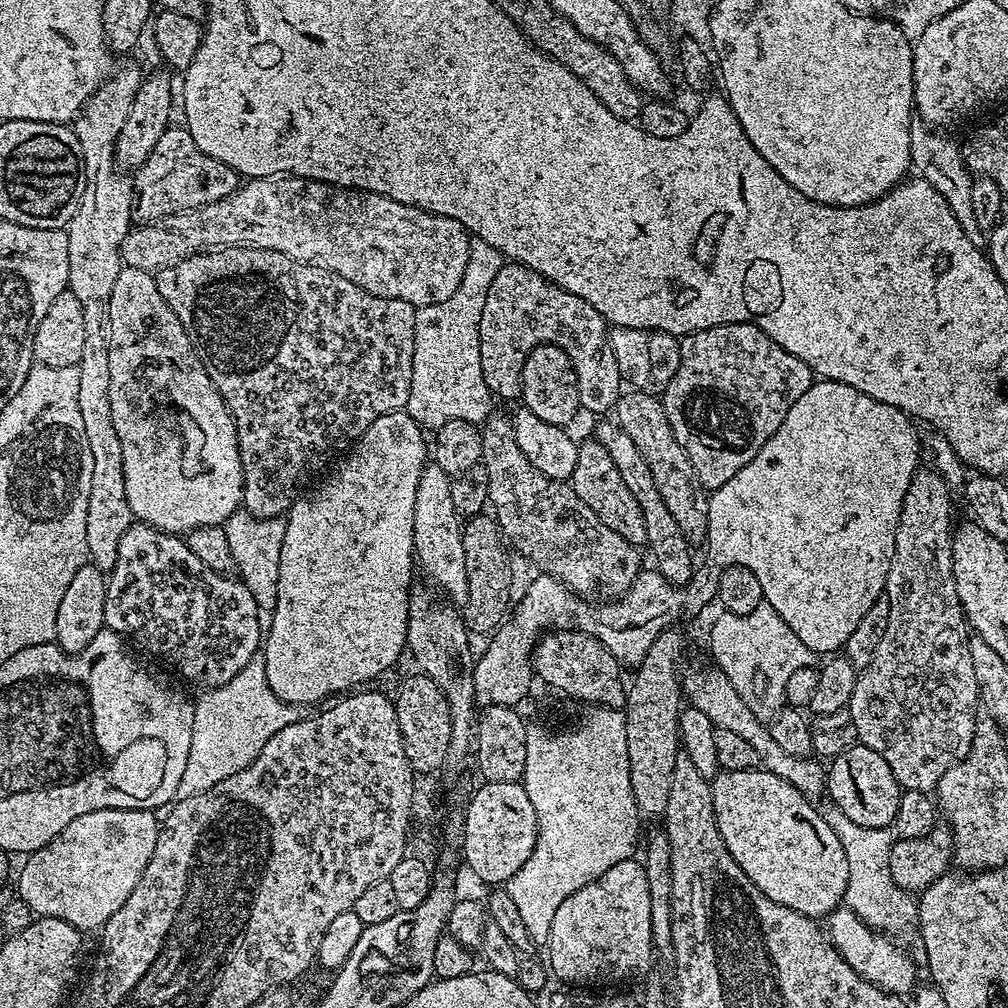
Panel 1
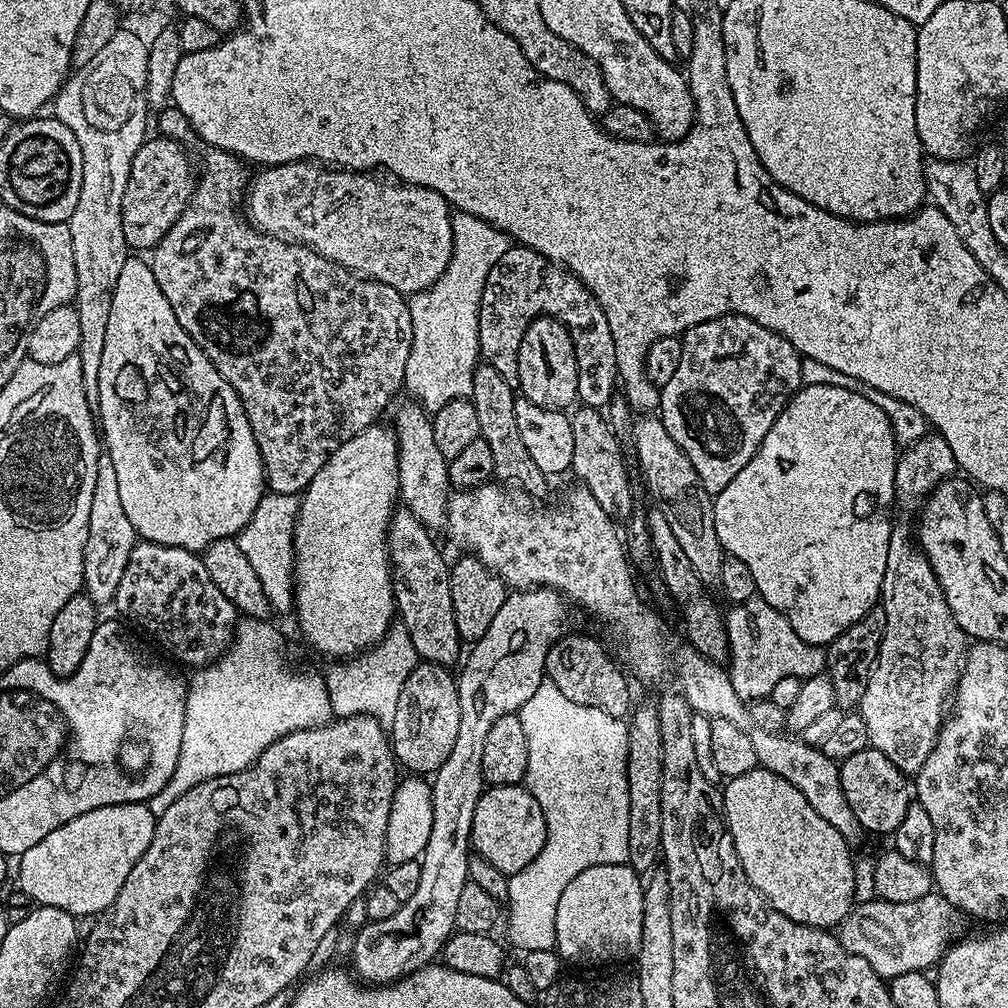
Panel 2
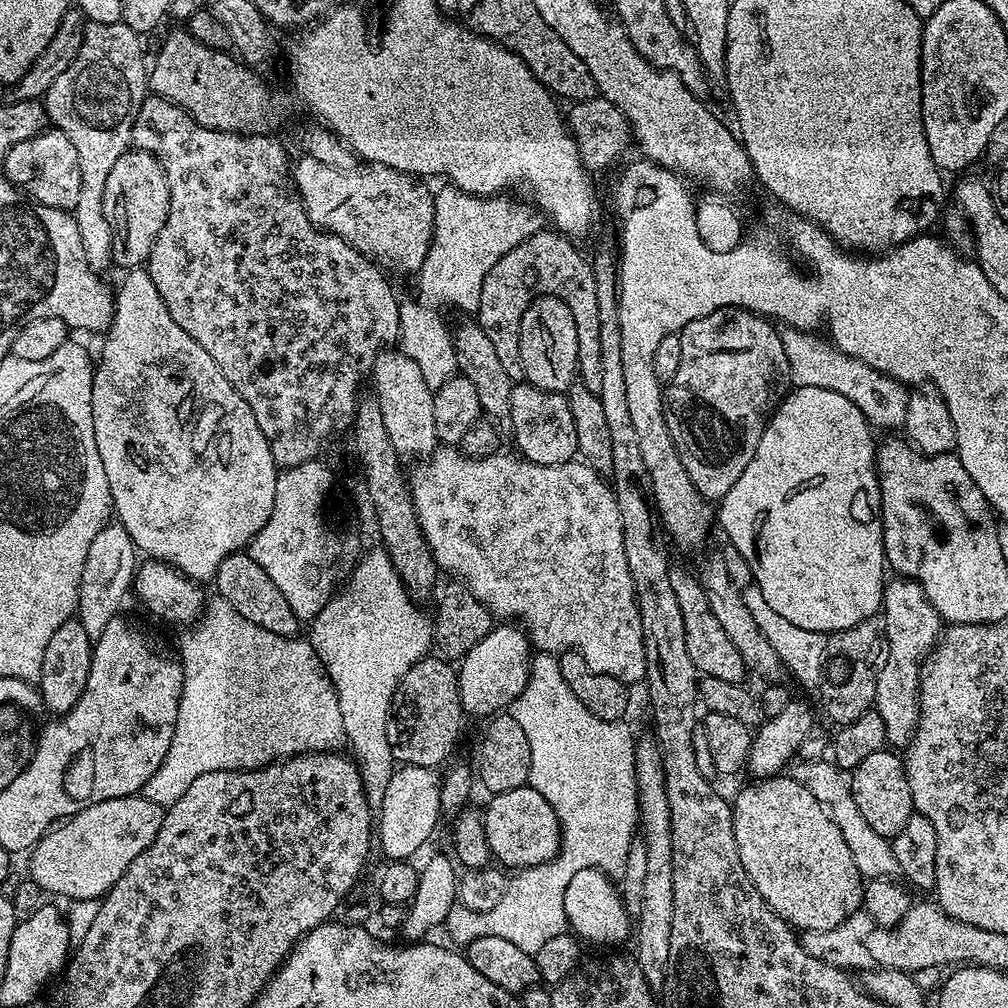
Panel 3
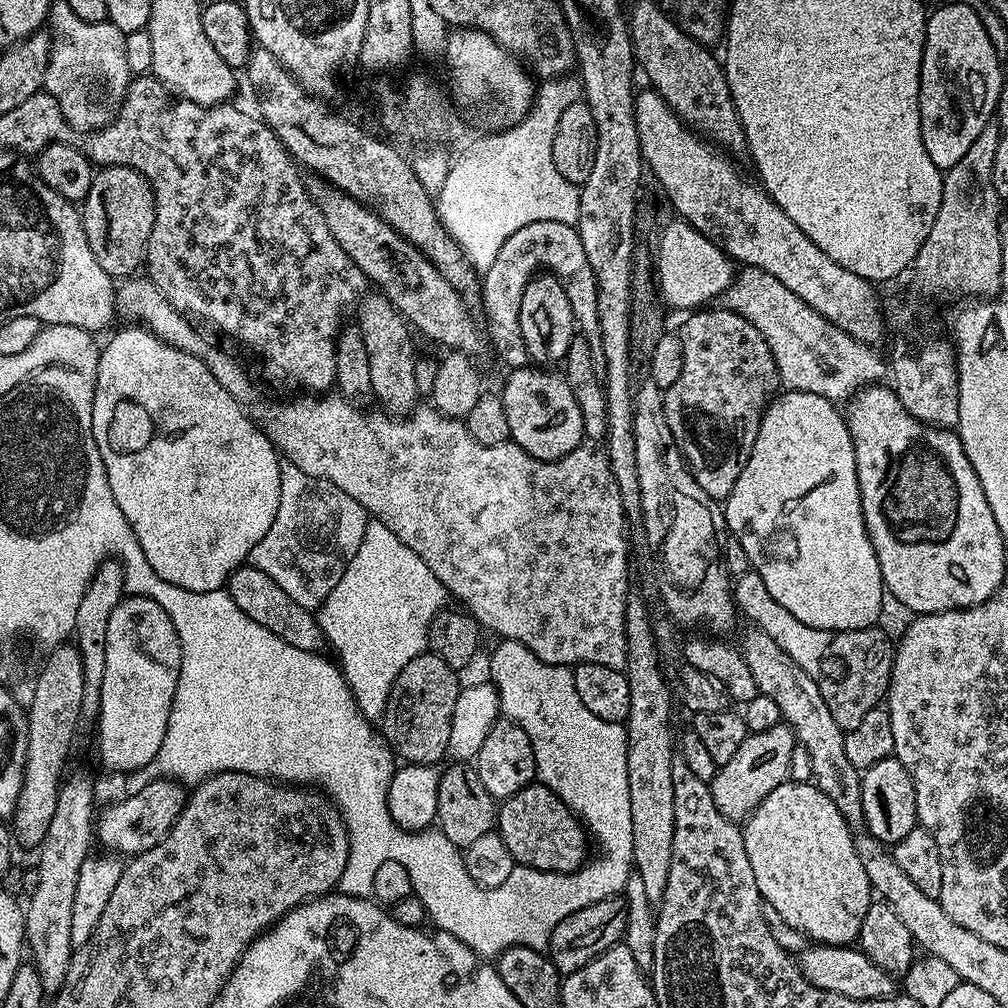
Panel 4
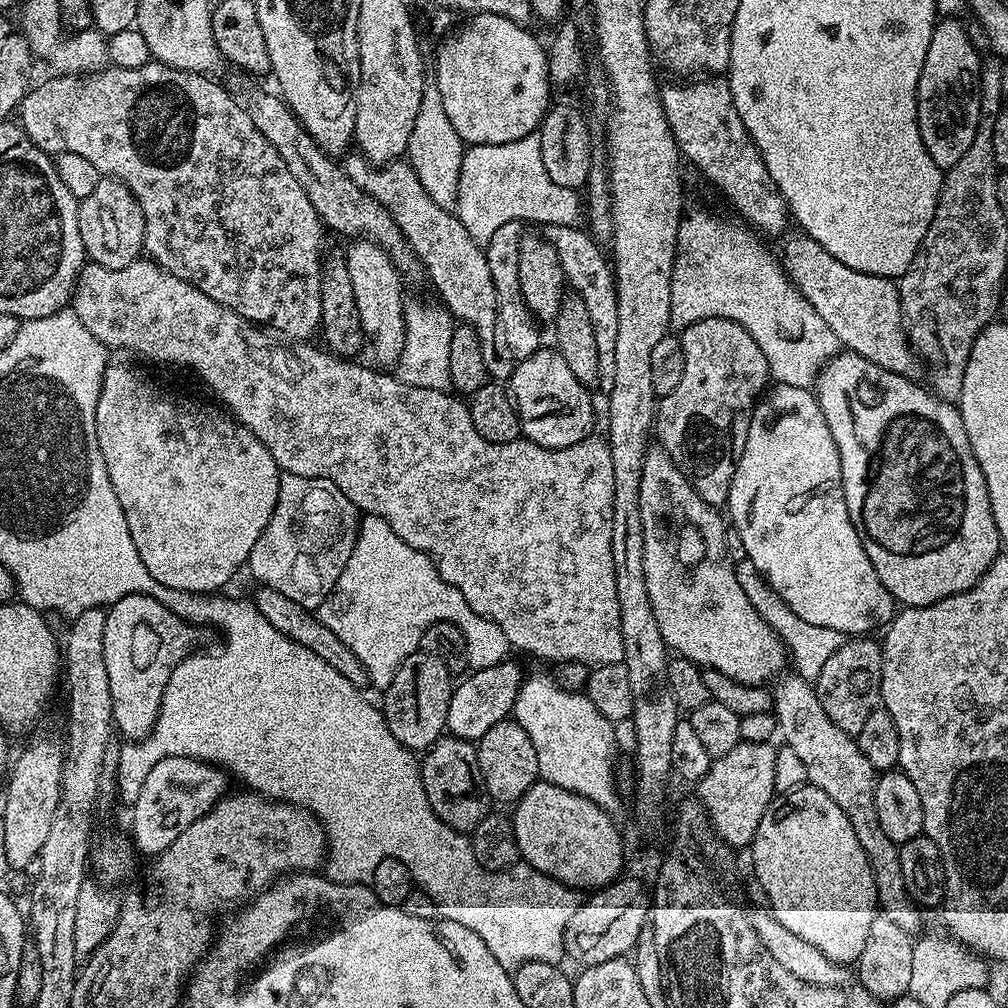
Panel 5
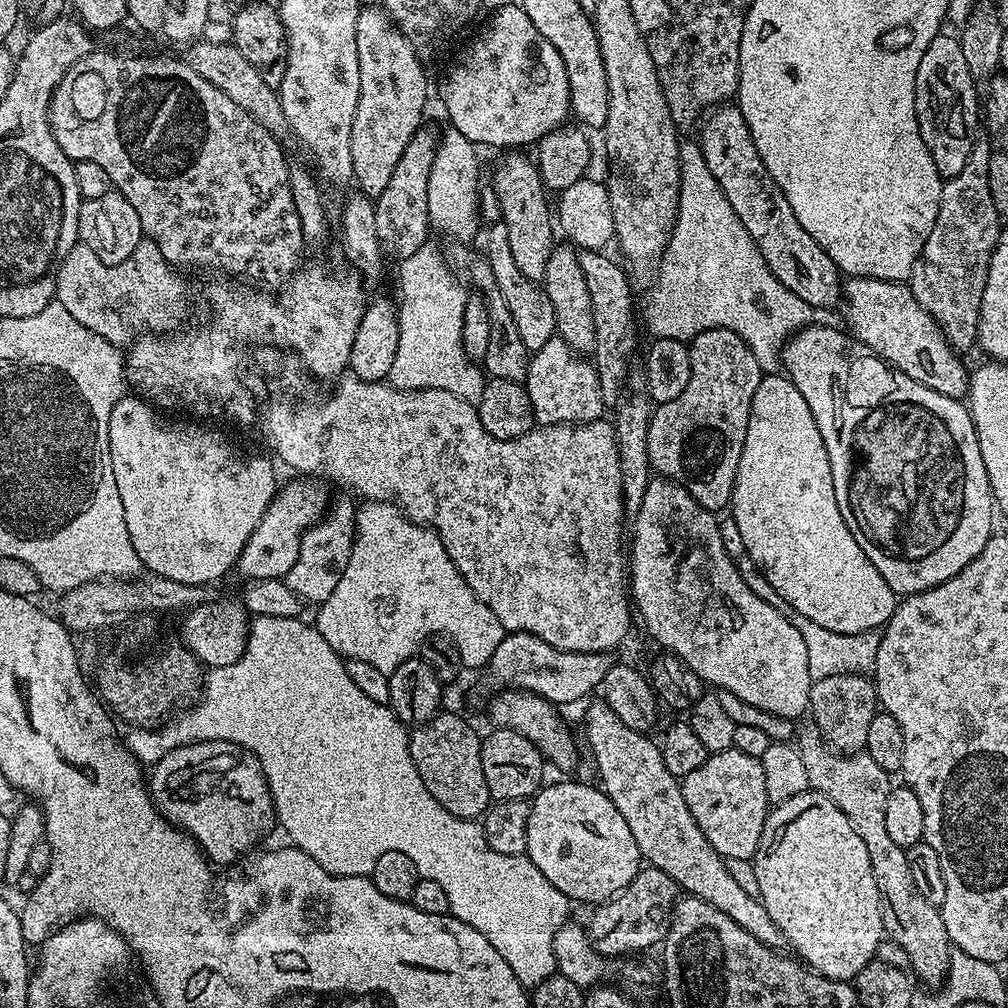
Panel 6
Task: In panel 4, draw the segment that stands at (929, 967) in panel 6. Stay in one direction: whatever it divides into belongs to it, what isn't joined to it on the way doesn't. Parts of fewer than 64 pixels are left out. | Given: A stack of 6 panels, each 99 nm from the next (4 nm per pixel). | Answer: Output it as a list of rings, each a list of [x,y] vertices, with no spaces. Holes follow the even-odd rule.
[[[755,626],[749,629],[744,641],[738,644],[738,651],[746,666],[750,666],[750,674],[754,674],[754,682],[758,682],[760,687],[760,695],[771,698],[776,703],[781,721],[792,729],[797,745],[806,750],[816,787],[828,795],[834,806],[838,806],[842,818],[849,826],[863,825],[864,811],[860,789],[862,772],[846,758],[846,749],[843,746],[845,729],[840,728],[838,722],[834,722],[829,708],[826,707],[826,698],[822,698],[817,677],[806,674],[806,670],[802,670],[802,666],[798,666],[798,662],[794,662],[790,654],[786,654],[786,650],[782,650],[782,646],[778,646],[778,642],[770,638],[770,634]]]

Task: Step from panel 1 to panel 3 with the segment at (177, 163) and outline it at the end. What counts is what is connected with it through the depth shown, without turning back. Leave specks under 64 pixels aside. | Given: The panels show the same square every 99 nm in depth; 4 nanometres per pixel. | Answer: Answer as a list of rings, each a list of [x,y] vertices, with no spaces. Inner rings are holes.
[[[129,150],[110,169],[104,187],[104,214],[112,227],[112,235],[118,245],[114,260],[118,265],[140,266],[145,263],[158,238],[158,230],[166,222],[170,204],[170,192],[166,176],[156,157],[148,152]]]

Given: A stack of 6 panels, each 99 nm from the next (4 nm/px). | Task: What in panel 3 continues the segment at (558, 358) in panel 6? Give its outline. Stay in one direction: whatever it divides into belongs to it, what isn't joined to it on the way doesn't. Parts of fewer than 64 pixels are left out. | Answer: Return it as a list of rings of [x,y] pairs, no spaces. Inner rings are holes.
[[[527,382],[517,383],[510,394],[507,419],[512,422],[512,432],[523,459],[535,464],[565,464],[577,455],[574,418],[570,414],[567,395],[547,392]]]

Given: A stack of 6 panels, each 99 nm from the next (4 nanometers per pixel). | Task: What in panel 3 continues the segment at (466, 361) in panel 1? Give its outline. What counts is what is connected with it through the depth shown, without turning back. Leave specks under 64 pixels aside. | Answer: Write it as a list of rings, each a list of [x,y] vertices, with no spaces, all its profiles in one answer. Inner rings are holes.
[[[455,186],[444,187],[448,188],[435,193],[432,245],[418,273],[420,301],[405,299],[401,303],[398,337],[399,351],[406,358],[414,358],[426,386],[433,390],[458,372],[453,329],[450,324],[448,328],[436,307],[449,304],[475,313],[480,307],[482,282],[494,270],[494,262],[546,224],[545,217],[531,203],[519,204],[511,200],[511,195],[475,196]]]

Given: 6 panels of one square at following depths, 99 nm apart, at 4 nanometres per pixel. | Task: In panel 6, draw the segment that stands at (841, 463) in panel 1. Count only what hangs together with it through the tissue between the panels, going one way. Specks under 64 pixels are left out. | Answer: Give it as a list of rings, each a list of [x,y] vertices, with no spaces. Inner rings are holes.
[[[764,374],[758,382],[758,390],[754,390],[754,402],[750,406],[750,422],[746,426],[746,442],[742,446],[742,458],[738,462],[738,470],[734,478],[734,490],[732,491],[732,502],[730,505],[730,515],[734,522],[738,522],[738,530],[742,533],[742,542],[747,556],[755,562],[762,570],[766,582],[798,610],[810,622],[818,622],[818,626],[826,626],[826,630],[834,630],[838,634],[862,634],[863,632],[874,632],[883,629],[888,623],[888,619],[894,614],[898,603],[897,593],[886,586],[886,578],[874,570],[874,562],[862,554],[862,546],[854,542],[854,534],[850,534],[850,526],[842,518],[842,510],[838,510],[838,498],[834,494],[834,478],[830,474],[830,458],[826,454],[826,446],[822,442],[822,434],[818,434],[818,422],[814,422],[814,414],[810,406],[806,406],[806,398],[798,394],[798,386],[789,380],[784,374]]]

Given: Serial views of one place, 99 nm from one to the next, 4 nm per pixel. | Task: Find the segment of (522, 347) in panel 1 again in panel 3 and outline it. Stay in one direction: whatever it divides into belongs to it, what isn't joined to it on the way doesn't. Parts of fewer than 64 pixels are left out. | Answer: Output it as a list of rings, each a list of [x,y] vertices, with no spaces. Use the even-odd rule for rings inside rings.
[[[541,230],[526,238],[510,254],[494,262],[494,270],[486,274],[482,282],[482,298],[478,309],[478,322],[486,330],[486,338],[494,346],[503,369],[511,377],[517,375],[520,366],[520,323],[526,306],[538,294],[553,294],[565,300],[575,316],[578,326],[578,342],[581,353],[592,352],[593,389],[602,386],[602,345],[598,338],[598,310],[596,296],[592,293],[594,274],[591,263],[575,248],[569,237],[555,230]]]

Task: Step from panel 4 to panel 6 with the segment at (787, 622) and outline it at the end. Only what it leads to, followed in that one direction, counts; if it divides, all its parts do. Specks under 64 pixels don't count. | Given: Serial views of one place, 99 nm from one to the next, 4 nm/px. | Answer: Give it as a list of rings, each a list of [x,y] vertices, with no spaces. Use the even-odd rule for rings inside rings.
[[[747,554],[736,561],[736,569],[742,574],[742,582],[746,582],[746,586],[750,586],[750,590],[754,590],[758,598],[762,598],[762,602],[770,602],[770,606],[774,606],[778,614],[782,614],[790,622],[794,622],[794,626],[798,626],[798,634],[807,636],[806,658],[810,661],[810,674],[813,680],[830,678],[830,674],[850,674],[851,672],[868,674],[875,669],[880,645],[879,631],[838,634],[834,630],[826,630],[826,626],[818,626],[818,622],[810,622],[810,618],[798,614],[798,610],[794,610],[794,606],[790,606],[790,602],[786,602],[786,598],[782,598],[782,594],[778,594],[778,590],[774,590],[770,582],[766,582],[762,570]]]

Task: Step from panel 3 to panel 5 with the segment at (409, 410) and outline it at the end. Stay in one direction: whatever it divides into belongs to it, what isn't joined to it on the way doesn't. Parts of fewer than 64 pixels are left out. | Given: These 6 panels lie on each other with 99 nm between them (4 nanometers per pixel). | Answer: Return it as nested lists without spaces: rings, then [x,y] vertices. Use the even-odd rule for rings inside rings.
[[[356,238],[346,248],[350,282],[354,285],[354,302],[358,306],[358,318],[362,318],[362,330],[367,343],[372,348],[375,363],[381,369],[395,369],[398,358],[402,358],[402,350],[406,342],[406,326],[404,325],[404,284],[402,273],[396,269],[395,262],[382,250],[380,244],[367,238]]]

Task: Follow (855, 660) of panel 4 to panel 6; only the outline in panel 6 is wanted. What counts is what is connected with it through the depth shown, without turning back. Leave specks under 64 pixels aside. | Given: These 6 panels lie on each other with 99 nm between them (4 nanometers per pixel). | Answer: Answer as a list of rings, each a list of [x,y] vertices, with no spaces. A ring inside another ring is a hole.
[[[851,672],[830,674],[830,678],[813,680],[808,707],[813,720],[811,723],[834,751],[845,754],[860,754],[865,751],[867,730],[878,713],[876,686],[867,675]]]

